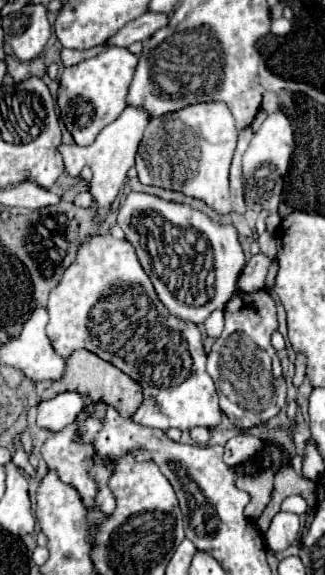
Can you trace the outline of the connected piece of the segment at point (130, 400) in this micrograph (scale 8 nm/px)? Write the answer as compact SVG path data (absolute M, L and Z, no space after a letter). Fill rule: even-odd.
M79 349L67 357L63 377L59 381L53 381L53 385L43 393L43 399L51 399L63 391L77 391L77 393L91 397L95 401L103 401L103 403L115 407L119 411L119 415L125 419L131 417L143 401L143 393L131 377L127 377L123 371L115 369L111 363L95 357L93 353L87 353L87 349Z

